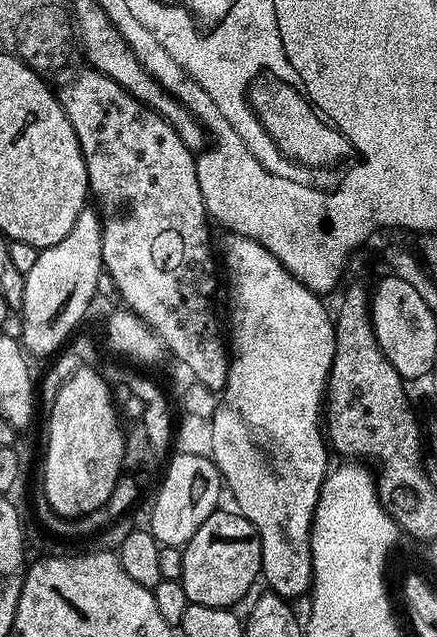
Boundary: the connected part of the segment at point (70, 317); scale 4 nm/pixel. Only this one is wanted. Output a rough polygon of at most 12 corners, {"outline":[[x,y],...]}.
{"outline":[[84,208],[25,274],[21,343],[58,353],[105,272],[102,221]]}

